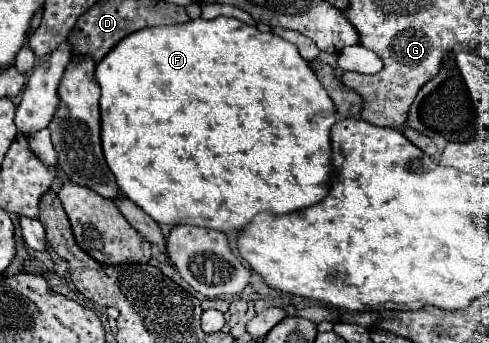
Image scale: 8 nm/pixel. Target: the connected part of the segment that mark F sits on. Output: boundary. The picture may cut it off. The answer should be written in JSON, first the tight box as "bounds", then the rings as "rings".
{"bounds":[95,16,335,232],"rings":[[[219,16],[215,20],[189,20],[177,26],[157,26],[133,32],[117,44],[101,64],[97,64],[95,78],[101,86],[101,142],[109,168],[115,172],[121,192],[145,210],[159,224],[193,224],[203,228],[213,228],[221,232],[243,230],[257,214],[271,212],[275,216],[291,214],[311,204],[319,204],[331,186],[331,136],[329,130],[335,124],[335,106],[327,90],[321,86],[309,62],[301,58],[297,46],[279,38],[273,32],[259,32],[255,26],[247,26],[237,18]]]}

